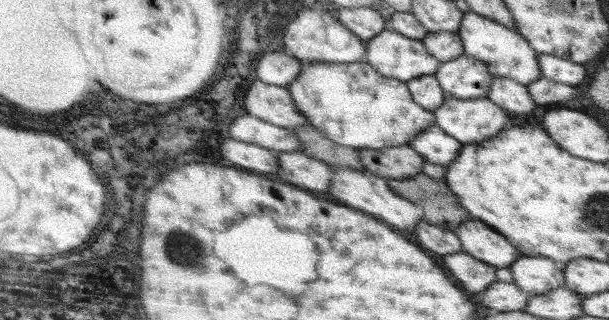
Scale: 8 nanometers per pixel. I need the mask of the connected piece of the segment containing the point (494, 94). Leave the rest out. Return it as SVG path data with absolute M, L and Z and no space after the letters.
M490 76L488 94L484 98L500 106L502 110L508 110L514 114L528 114L534 108L534 102L530 100L526 88L508 78Z

